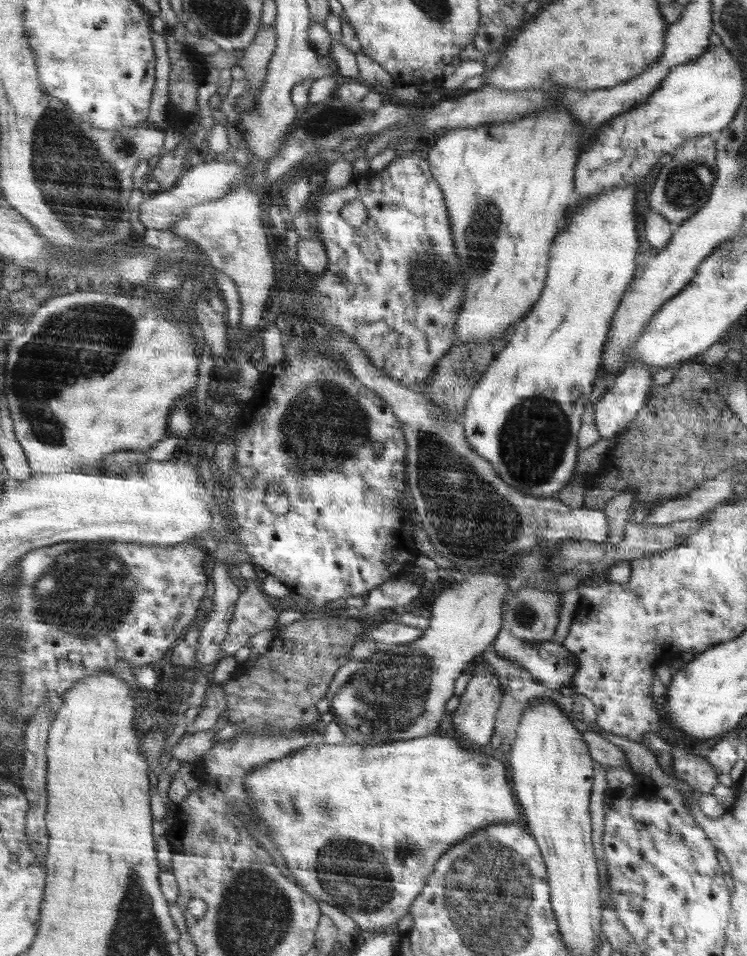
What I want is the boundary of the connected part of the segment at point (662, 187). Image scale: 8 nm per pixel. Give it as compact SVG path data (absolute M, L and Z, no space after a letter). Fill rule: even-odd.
M703 134L703 136L687 138L679 148L669 152L667 160L671 160L671 162L667 162L667 164L663 162L663 166L653 182L653 188L649 192L651 210L661 214L673 226L687 222L695 212L699 212L711 198L711 190L715 184L713 180L717 178L713 174L715 160L717 160L715 148L717 148L717 142L713 142L711 134Z

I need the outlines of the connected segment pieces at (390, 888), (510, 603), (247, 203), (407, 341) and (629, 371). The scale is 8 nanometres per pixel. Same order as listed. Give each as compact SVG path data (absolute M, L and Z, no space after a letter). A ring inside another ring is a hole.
M435 734L419 740L381 744L381 746L359 746L359 744L347 744L347 742L333 746L333 744L317 742L301 752L295 752L293 756L287 756L285 760L275 760L273 764L259 768L253 776L249 776L247 784L251 788L251 796L255 798L255 808L267 820L271 840L277 844L277 850L285 856L297 886L301 884L305 892L311 892L319 900L341 910L347 918L351 918L357 924L357 930L363 930L371 936L371 934L397 932L397 924L407 914L411 914L415 900L419 900L419 896L431 882L431 876L435 876L435 870L439 868L439 860L443 860L443 856L447 856L451 848L459 848L459 844L463 844L465 838L477 836L475 832L479 830L503 826L503 824L519 824L521 818L525 822L525 810L521 808L521 804L515 802L517 792L507 774L507 768L509 768L509 762L501 754L499 756L495 756L495 752L491 754L489 748L475 746L475 744L473 746L461 744L461 740L457 738Z
M525 586L515 598L507 600L503 618L515 638L523 642L553 642L559 626L559 594Z
M251 186L235 188L221 200L189 208L187 216L171 230L177 238L185 238L189 244L201 248L207 254L211 266L227 274L235 282L243 304L243 334L255 330L255 326L259 324L265 302L275 284L275 266L273 256L269 254L265 230L267 228L265 218L261 216L261 204Z
M409 156L409 158L395 158L387 170L383 170L383 172L379 172L379 174L371 174L367 180L353 180L347 188L341 188L341 190L337 190L337 192L331 192L331 194L323 200L317 218L313 218L313 216L305 210L305 206L303 206L303 210L299 212L299 216L297 216L295 220L289 222L291 228L297 228L297 230L299 230L299 236L301 236L301 238L307 238L307 240L309 240L309 238L321 238L321 240L325 242L325 248L327 248L327 254L329 254L329 266L327 266L325 274L309 274L309 276L311 276L311 284L309 284L309 288L307 288L305 292L309 292L311 298L307 298L305 302L315 302L315 298L321 302L321 306L315 306L315 304L313 304L309 312L315 316L315 320L317 320L319 324L323 324L321 318L325 318L329 326L339 326L339 328L343 328L349 336L353 336L353 338L359 342L359 346L367 352L367 356L371 358L371 362L375 362L375 368L381 368L383 372L391 374L391 378L403 382L403 384L409 386L409 388L415 388L415 390L419 390L417 386L425 384L425 382L433 376L433 372L437 370L439 362L441 362L441 360L449 354L449 350L453 348L453 340L455 340L455 328L453 328L453 324L457 322L457 318L459 318L459 314L461 314L461 304L465 302L465 296L467 296L465 290L463 290L463 286L461 286L461 282L457 282L457 276L449 276L449 274L455 274L455 270L457 270L457 260L455 260L455 252L453 252L453 238L451 238L451 226L449 226L451 222L449 222L449 214L447 214L447 212L449 212L449 210L447 210L447 202L445 202L445 196L443 196L443 188L439 186L439 180L435 178L435 174L433 174L433 170L431 170L431 162L429 162L429 160L423 160L423 158L411 158L411 156ZM353 200L361 200L363 206L369 210L369 220L367 220L367 224L361 226L361 228L351 228L351 226L343 220L343 216L341 216L343 206L349 204L349 202L353 202ZM313 222L317 222L321 236L313 236L313 234L315 234L313 228L311 228Z
M641 362L639 364L631 364L625 366L621 370L621 374L611 382L611 388L597 396L597 400L593 402L591 410L593 410L593 426L597 430L599 440L611 440L615 436L623 436L629 422L633 418L637 418L637 412L645 406L645 394L647 394L647 386L651 382L651 370L647 370Z

